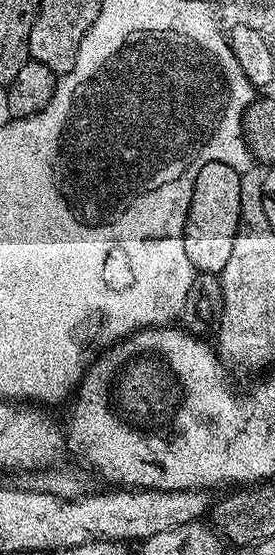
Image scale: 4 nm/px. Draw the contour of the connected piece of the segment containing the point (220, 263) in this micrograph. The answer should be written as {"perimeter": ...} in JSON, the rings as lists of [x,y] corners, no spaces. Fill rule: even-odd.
{"perimeter":[[[204,163],[200,175],[196,175],[196,187],[192,187],[192,203],[188,207],[188,219],[184,227],[184,252],[192,259],[195,270],[200,273],[221,274],[228,258],[232,256],[232,242],[240,223],[240,179],[242,173],[228,167],[228,163]]]}

